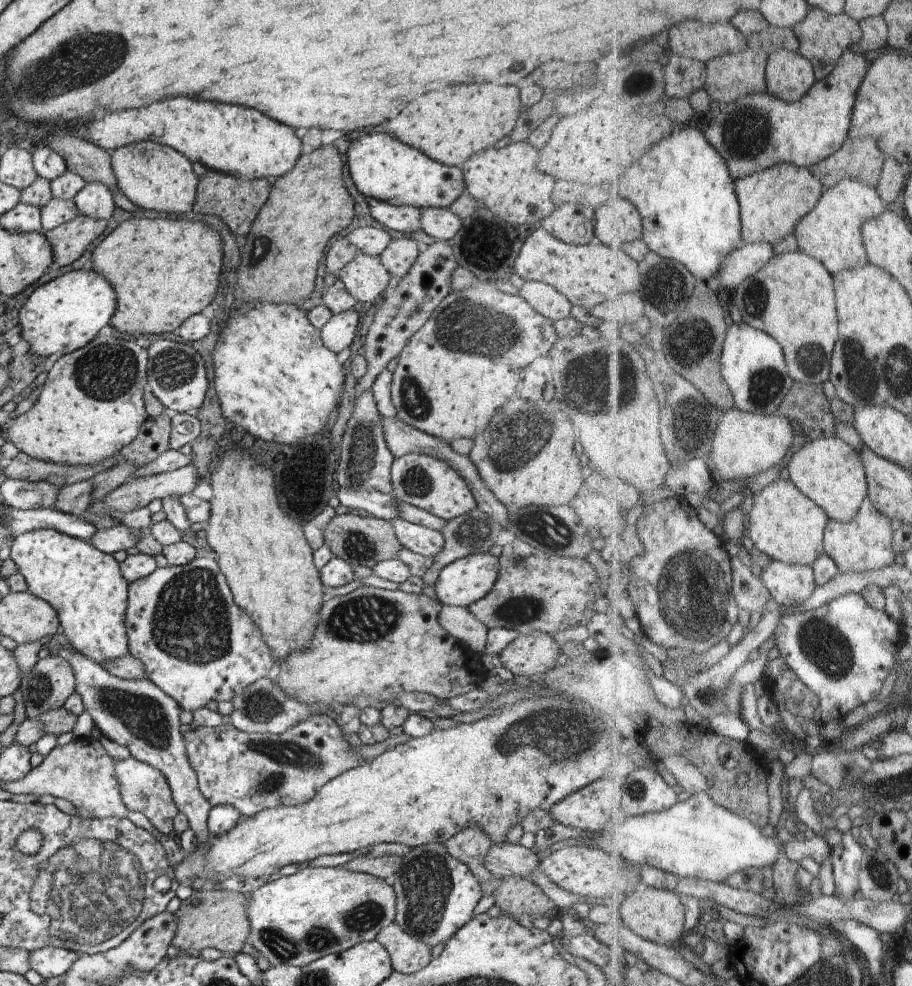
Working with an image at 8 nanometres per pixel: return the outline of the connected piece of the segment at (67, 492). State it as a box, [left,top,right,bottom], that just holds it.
[52,480,92,517]

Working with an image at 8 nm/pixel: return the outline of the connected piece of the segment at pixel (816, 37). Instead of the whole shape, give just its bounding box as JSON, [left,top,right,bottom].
[795,7,865,80]

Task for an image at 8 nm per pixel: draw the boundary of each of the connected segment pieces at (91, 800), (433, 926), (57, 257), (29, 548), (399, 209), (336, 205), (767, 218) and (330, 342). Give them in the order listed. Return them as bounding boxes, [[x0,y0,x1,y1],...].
[[2,738,129,819],[391,843,483,948],[45,214,106,267],[11,529,129,664],[370,200,421,233],[237,145,355,306],[737,163,828,244],[321,310,360,355]]

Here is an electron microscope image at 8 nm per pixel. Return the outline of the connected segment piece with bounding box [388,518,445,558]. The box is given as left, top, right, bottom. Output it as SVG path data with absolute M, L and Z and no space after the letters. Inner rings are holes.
M396 518L388 521L402 548L424 557L436 557L444 547L443 535L436 530Z

